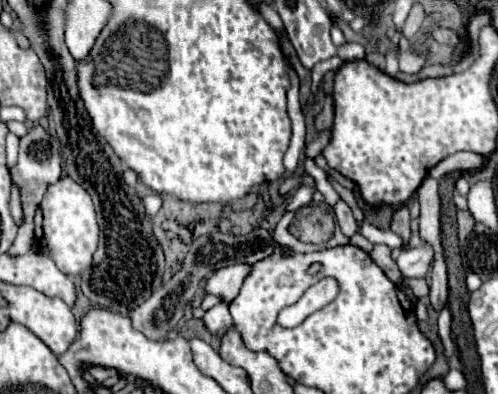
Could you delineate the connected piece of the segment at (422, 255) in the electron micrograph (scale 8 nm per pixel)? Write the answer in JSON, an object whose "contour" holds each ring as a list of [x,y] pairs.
{"contour":[[[429,244],[421,248],[403,250],[397,258],[397,266],[405,278],[425,278],[433,262],[433,250]]]}

